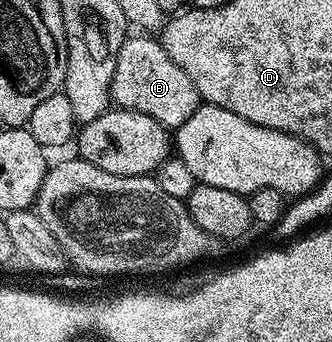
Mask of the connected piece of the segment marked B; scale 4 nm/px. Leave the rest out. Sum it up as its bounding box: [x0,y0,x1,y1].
[112,35,201,131]

